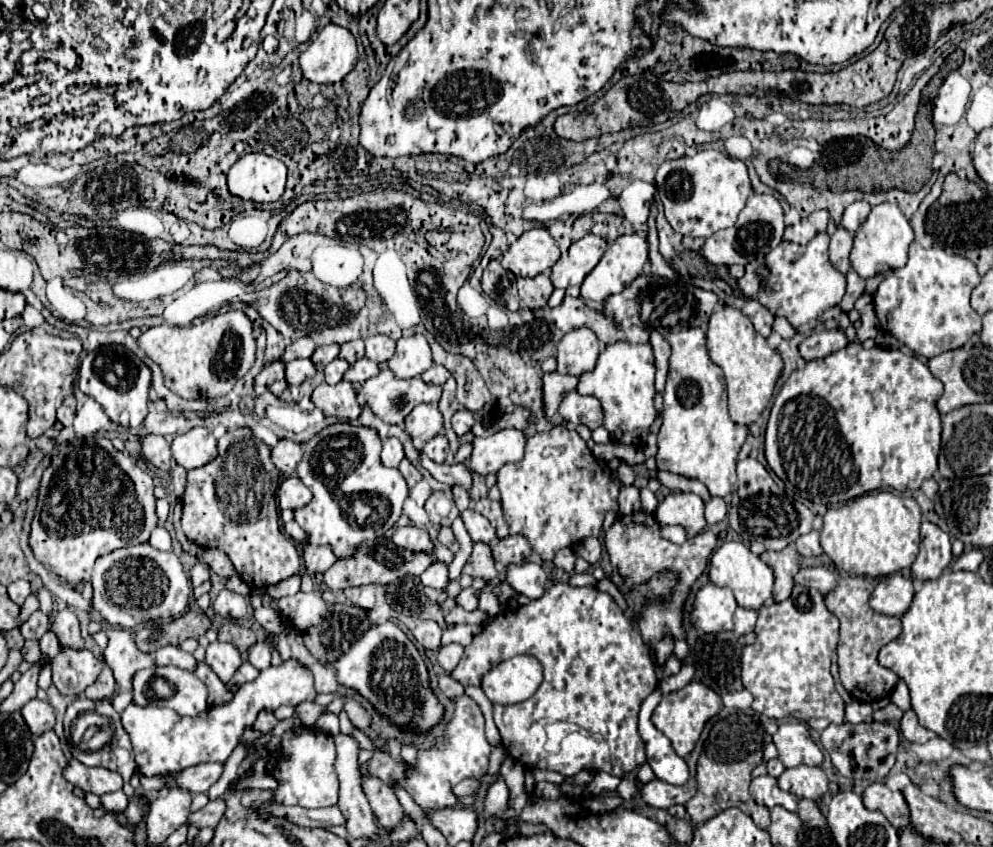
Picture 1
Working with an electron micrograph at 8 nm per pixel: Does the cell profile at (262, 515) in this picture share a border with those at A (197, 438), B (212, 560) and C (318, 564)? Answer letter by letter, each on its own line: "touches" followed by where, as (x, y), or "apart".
A: touches (207, 462)
B: touches (226, 556)
C: touches (301, 559)

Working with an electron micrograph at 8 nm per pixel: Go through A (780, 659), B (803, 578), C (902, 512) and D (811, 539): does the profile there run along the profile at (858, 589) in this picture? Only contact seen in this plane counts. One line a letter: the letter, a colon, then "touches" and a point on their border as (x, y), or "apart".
A: touches (839, 625)
B: touches (834, 587)
C: touches (858, 575)
D: apart

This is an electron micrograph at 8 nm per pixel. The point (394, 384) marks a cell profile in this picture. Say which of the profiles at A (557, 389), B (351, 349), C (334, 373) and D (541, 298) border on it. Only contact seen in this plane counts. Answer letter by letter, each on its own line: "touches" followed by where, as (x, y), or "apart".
A: apart
B: apart
C: apart
D: apart

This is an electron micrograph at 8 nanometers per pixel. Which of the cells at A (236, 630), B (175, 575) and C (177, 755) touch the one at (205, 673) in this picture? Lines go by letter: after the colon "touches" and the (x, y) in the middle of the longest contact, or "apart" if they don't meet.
A: apart
B: apart
C: touches (223, 704)

